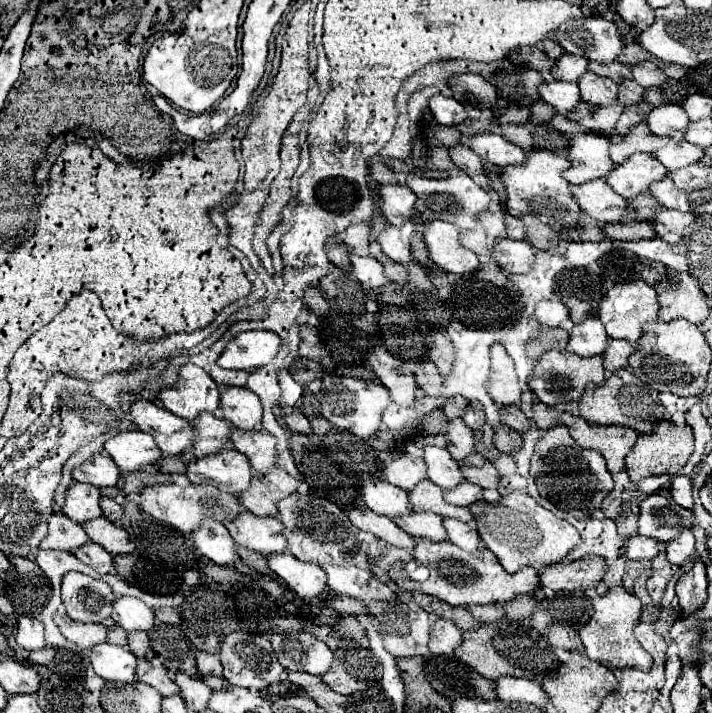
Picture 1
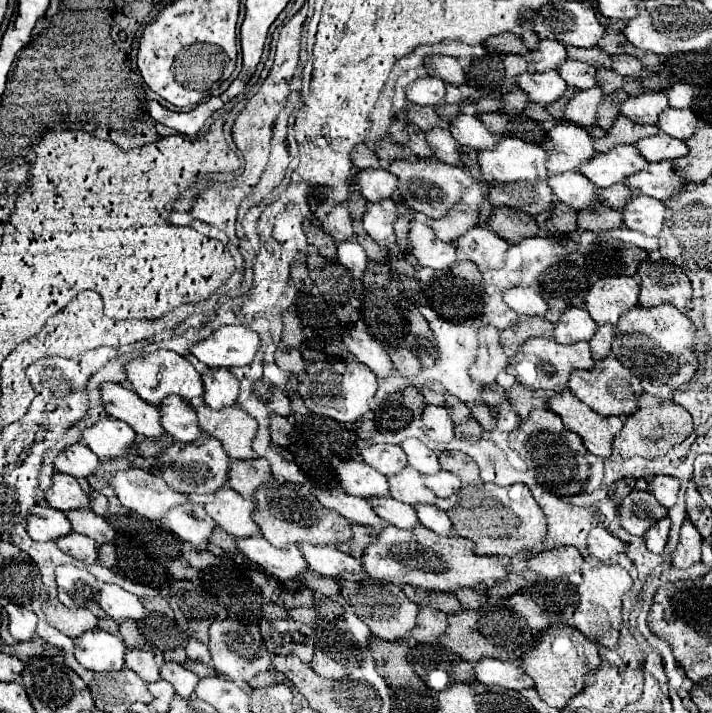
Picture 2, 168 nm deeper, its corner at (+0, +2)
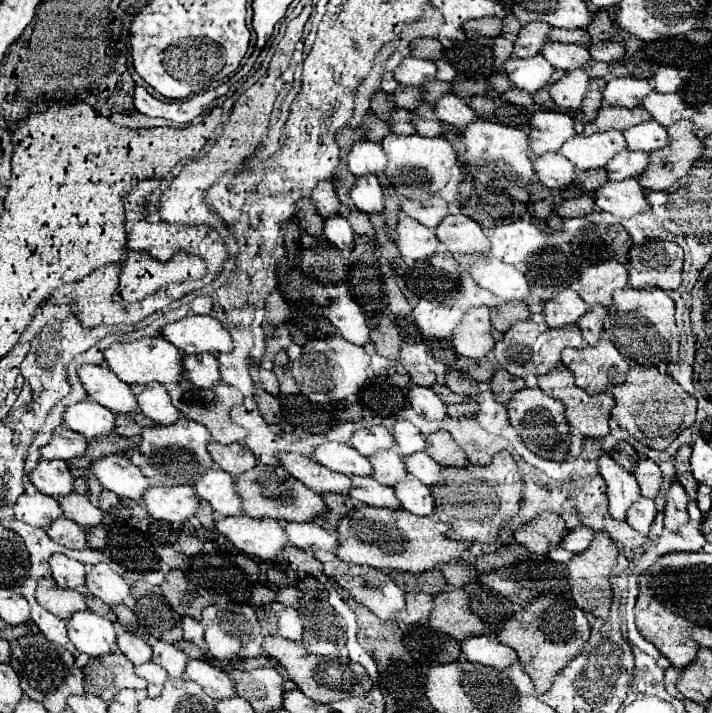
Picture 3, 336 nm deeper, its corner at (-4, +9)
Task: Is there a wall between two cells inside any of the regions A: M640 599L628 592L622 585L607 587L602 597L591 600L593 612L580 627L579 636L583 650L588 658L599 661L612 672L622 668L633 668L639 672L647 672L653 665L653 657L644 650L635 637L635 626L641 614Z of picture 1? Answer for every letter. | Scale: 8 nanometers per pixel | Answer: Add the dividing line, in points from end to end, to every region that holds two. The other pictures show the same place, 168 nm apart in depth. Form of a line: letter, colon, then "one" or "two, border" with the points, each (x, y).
A: one

